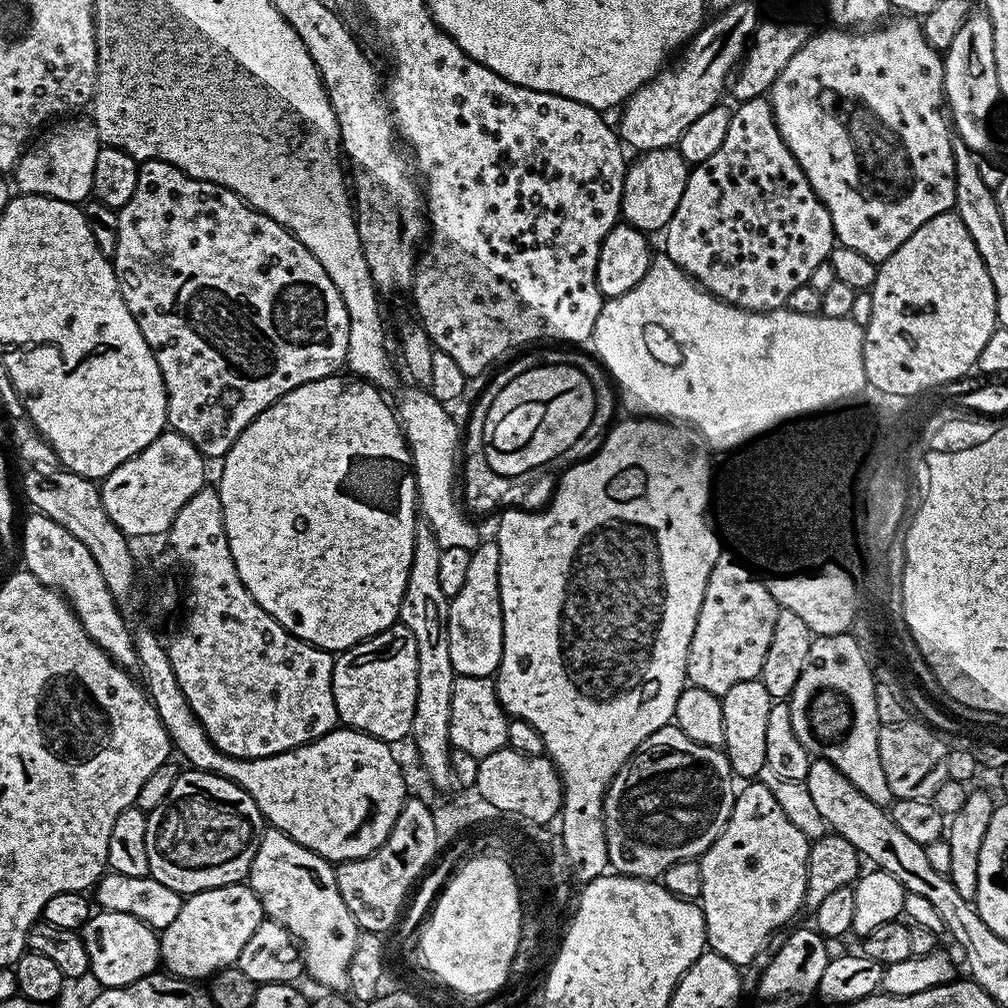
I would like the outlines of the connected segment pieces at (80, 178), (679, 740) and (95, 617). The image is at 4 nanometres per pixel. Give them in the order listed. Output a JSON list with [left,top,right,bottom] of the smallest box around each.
[[14,118,102,205],[604,723,738,880],[22,514,137,670]]

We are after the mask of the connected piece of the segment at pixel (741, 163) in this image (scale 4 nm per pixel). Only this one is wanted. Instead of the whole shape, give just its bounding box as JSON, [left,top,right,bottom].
[662,96,837,312]

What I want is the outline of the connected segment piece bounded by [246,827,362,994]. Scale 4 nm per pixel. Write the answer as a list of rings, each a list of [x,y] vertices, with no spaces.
[[[269,827],[258,842],[258,854],[254,854],[254,862],[248,871],[246,883],[262,902],[265,917],[286,926],[290,935],[296,939],[304,958],[307,975],[312,975],[321,984],[321,989],[337,994],[343,993],[348,986],[350,958],[354,958],[354,946],[362,929],[350,914],[340,893],[340,887],[336,885],[335,867],[306,846],[291,840],[285,832]]]

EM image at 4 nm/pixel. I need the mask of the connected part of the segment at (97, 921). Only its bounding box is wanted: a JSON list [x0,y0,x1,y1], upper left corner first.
[79,911,161,988]

